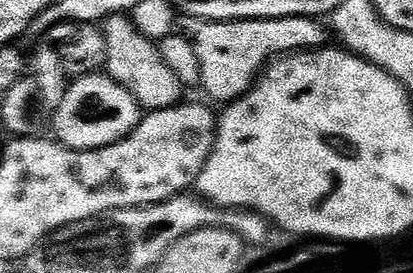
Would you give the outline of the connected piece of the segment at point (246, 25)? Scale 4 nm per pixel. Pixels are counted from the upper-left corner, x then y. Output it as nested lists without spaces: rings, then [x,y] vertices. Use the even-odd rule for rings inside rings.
[[[299,16],[297,18],[264,18],[257,23],[258,26],[258,48],[253,50],[250,46],[238,47],[238,34],[242,38],[246,38],[250,34],[251,23],[246,20],[239,21],[237,25],[234,22],[220,22],[217,23],[214,30],[198,30],[192,34],[192,41],[194,44],[194,52],[198,57],[198,63],[202,69],[202,81],[200,83],[201,89],[206,89],[208,93],[214,98],[219,98],[222,104],[229,104],[237,102],[239,98],[247,93],[246,84],[249,81],[255,81],[259,75],[260,67],[258,65],[258,58],[286,56],[291,52],[302,52],[307,48],[322,48],[327,45],[326,30],[321,26],[319,19],[314,16],[305,18],[306,16]]]

